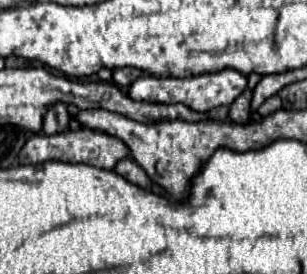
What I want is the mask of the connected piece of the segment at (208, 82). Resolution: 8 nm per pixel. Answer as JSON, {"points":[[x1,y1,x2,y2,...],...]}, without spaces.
{"points":[[221,69,215,73,201,73,201,75,191,75,191,77,153,77,153,75,143,75,139,77,131,87,129,87,129,97,133,101,147,101,147,103,183,103,185,107,197,111,197,113,207,113,219,105,231,105,247,87,245,85,245,75,235,71,235,69]]}

